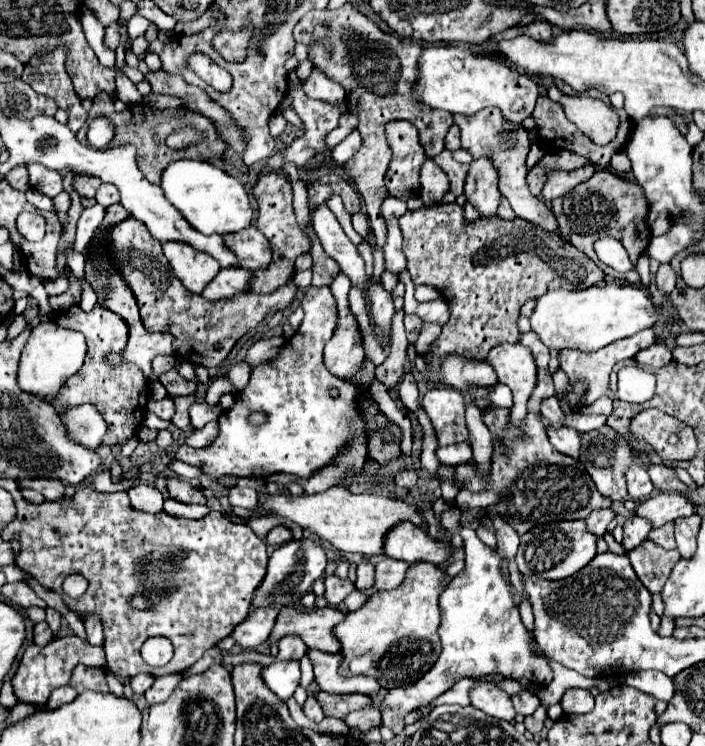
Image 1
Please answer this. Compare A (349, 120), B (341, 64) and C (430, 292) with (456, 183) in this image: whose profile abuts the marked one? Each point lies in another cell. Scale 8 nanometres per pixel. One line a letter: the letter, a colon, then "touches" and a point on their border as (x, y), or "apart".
A: apart
B: touches (438, 153)
C: apart

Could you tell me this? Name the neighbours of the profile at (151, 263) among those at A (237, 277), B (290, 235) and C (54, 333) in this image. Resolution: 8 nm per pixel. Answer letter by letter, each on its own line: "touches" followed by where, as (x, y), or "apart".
A: touches (223, 300)
B: touches (270, 293)
C: apart

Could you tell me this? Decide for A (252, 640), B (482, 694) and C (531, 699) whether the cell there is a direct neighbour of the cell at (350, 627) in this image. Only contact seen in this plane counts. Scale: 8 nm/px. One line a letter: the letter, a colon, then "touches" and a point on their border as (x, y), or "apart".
A: apart
B: apart
C: apart

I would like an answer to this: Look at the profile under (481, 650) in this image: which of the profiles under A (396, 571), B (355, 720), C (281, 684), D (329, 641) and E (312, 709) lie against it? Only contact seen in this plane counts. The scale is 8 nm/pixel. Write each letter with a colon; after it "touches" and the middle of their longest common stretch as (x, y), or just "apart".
A: apart
B: touches (380, 715)
C: apart
D: apart
E: apart

